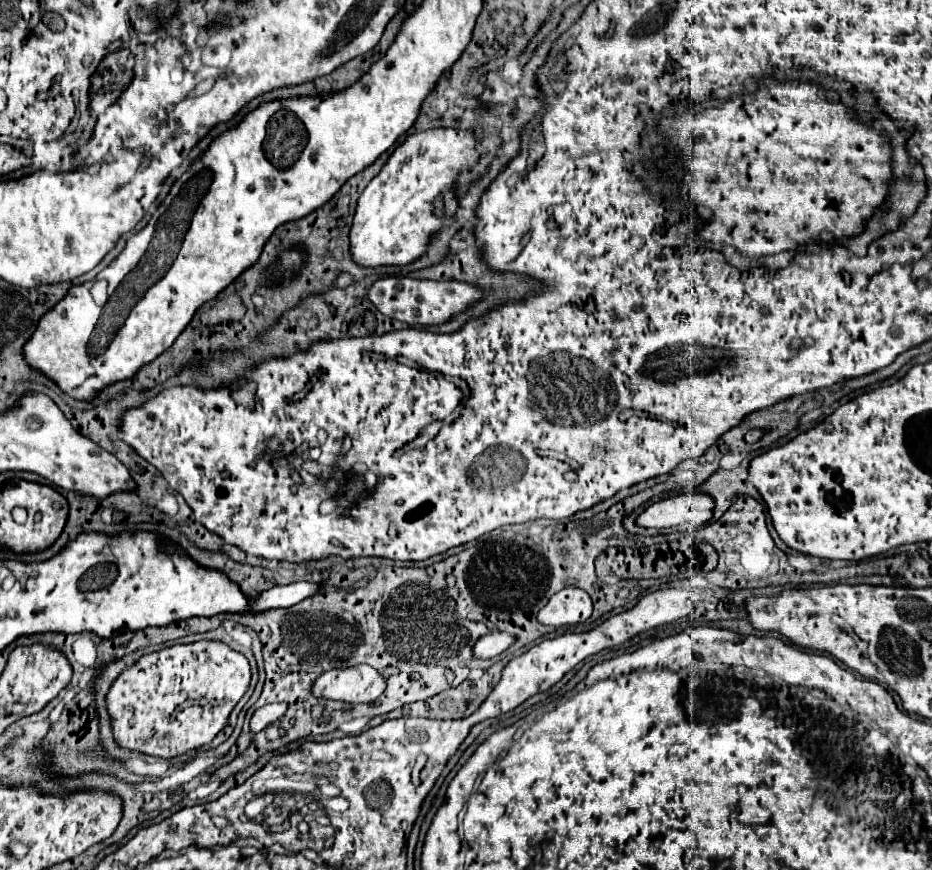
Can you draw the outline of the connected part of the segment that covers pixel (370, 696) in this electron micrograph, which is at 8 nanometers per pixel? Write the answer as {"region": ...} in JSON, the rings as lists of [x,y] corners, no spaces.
{"region":[[[358,664],[328,670],[314,682],[312,694],[342,702],[374,702],[384,688],[386,680],[372,666]]]}

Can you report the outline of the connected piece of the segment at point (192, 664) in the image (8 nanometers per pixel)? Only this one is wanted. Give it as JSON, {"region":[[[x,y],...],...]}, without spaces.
{"region":[[[200,640],[194,644],[174,644],[160,652],[142,656],[134,666],[126,668],[112,684],[106,697],[107,708],[114,720],[114,736],[130,750],[140,750],[160,758],[174,758],[208,744],[228,722],[236,702],[250,684],[250,666],[244,654],[234,652],[224,642]]]}

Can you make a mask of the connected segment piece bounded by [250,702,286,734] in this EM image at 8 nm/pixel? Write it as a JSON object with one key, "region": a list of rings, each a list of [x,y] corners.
{"region":[[[266,704],[262,708],[258,708],[254,714],[252,714],[252,720],[250,720],[250,732],[260,732],[264,730],[268,724],[276,722],[280,718],[280,714],[286,712],[286,704]]]}

